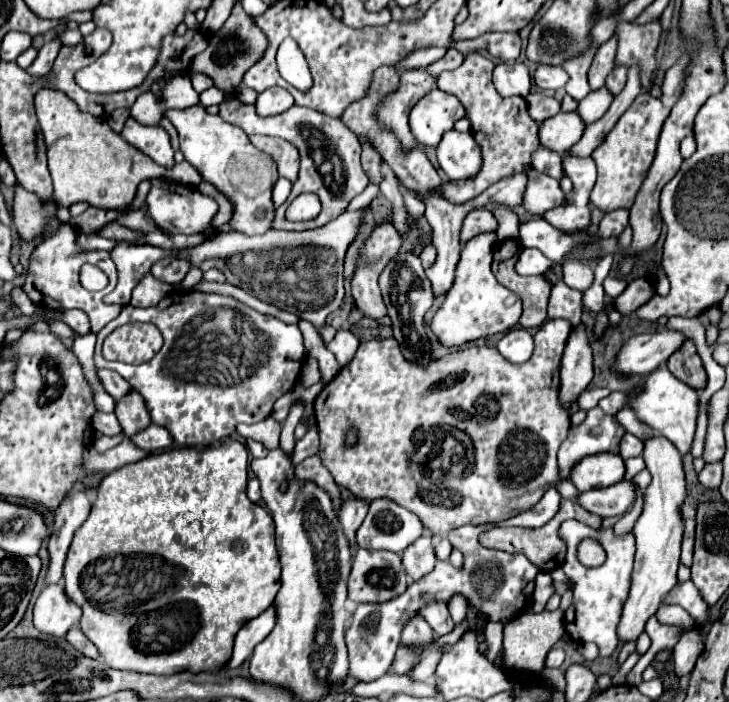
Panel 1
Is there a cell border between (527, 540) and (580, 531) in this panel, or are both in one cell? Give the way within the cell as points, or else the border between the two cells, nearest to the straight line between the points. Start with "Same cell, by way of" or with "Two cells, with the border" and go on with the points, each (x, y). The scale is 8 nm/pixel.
Two cells, with the border (564, 562), (567, 547), (557, 532), (565, 520), (577, 519), (582, 523), (591, 525), (594, 529), (600, 528)

